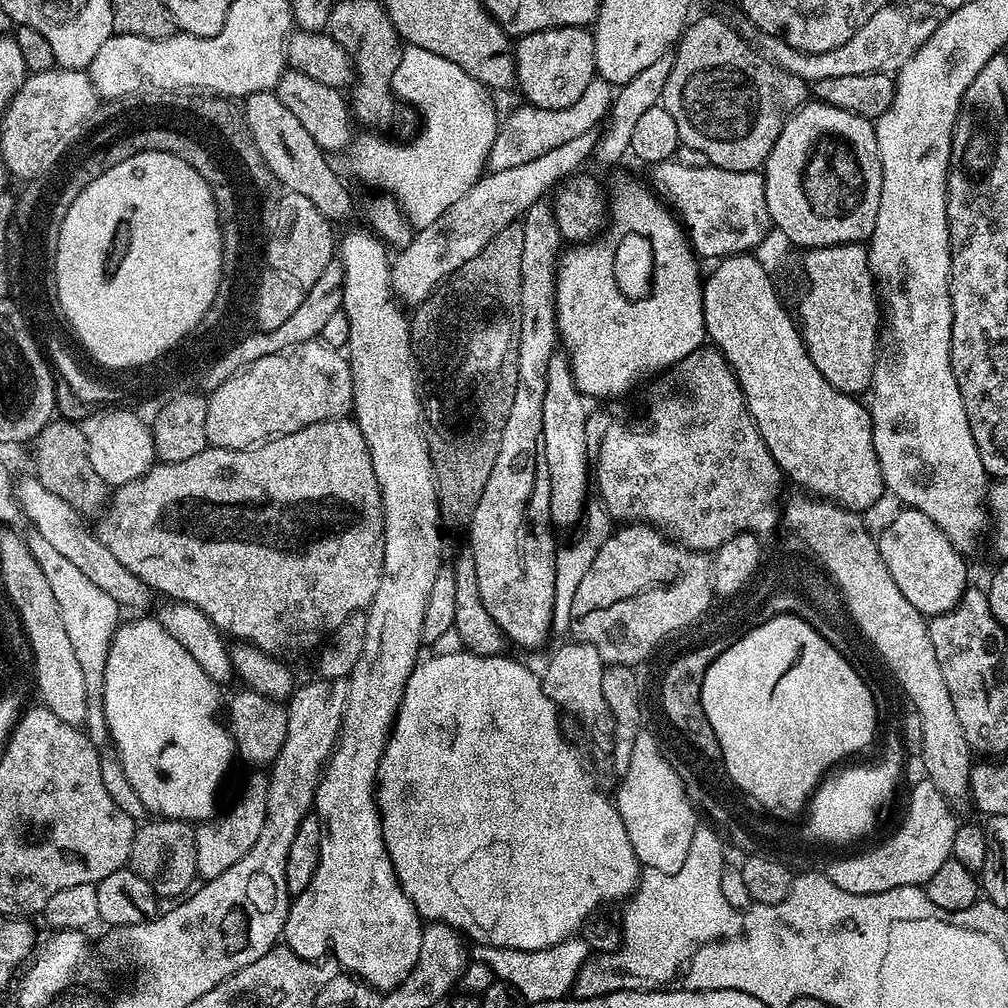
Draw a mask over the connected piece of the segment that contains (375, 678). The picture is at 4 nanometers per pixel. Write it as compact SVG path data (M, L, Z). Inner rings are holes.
M348 232L338 240L338 259L340 265L344 267L344 303L342 311L346 314L346 320L350 322L350 338L346 349L347 359L352 366L352 406L354 419L357 426L362 430L362 438L366 438L366 446L370 450L370 458L374 462L374 472L378 478L378 486L382 494L382 506L384 507L384 561L382 562L382 578L378 582L378 594L374 594L372 603L368 605L366 613L368 621L366 622L366 640L363 643L361 657L358 658L357 665L347 676L348 693L346 694L346 706L344 707L344 717L340 727L340 738L336 741L336 748L328 763L324 765L324 773L320 776L320 785L316 791L316 803L314 805L314 814L320 819L320 829L322 830L322 846L320 847L320 861L318 870L314 870L314 878L310 878L310 886L302 890L289 903L288 917L284 923L282 933L283 943L298 958L310 960L313 962L323 961L323 956L328 951L332 951L332 956L337 960L339 967L343 971L360 977L366 981L372 988L383 993L389 992L392 988L397 988L400 983L414 970L414 962L418 962L418 950L422 950L422 934L425 925L422 923L420 915L414 910L410 898L402 890L398 878L394 874L394 866L390 862L390 854L386 850L386 842L382 838L382 822L380 821L380 811L376 805L376 775L382 762L384 747L388 745L388 735L392 733L392 723L396 720L396 712L402 702L402 694L406 690L406 682L410 674L416 669L418 657L421 655L422 641L420 630L422 628L422 614L426 612L426 601L430 599L430 590L434 587L434 578L438 578L438 570L445 563L444 560L444 540L440 537L440 528L442 521L440 518L440 503L436 493L436 475L434 466L430 462L428 453L428 444L424 440L424 426L422 423L422 388L418 383L418 365L416 354L412 350L412 325L410 323L409 313L402 307L401 301L395 292L392 291L392 266L390 263L390 252L386 247L385 241L377 235L366 232Z

